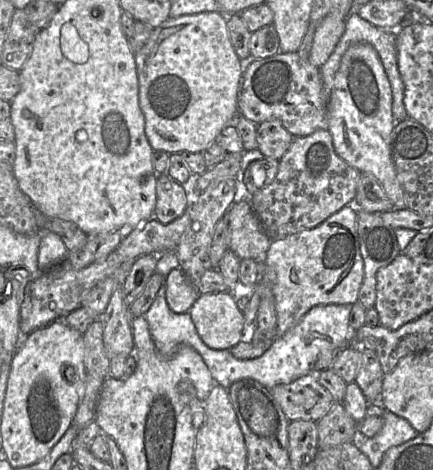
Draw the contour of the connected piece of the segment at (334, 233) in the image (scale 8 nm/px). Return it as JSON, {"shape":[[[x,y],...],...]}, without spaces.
{"shape":[[[346,205],[314,228],[272,240],[266,257],[258,264],[259,277],[268,278],[275,298],[277,337],[316,305],[355,303],[364,279],[357,212]]]}

